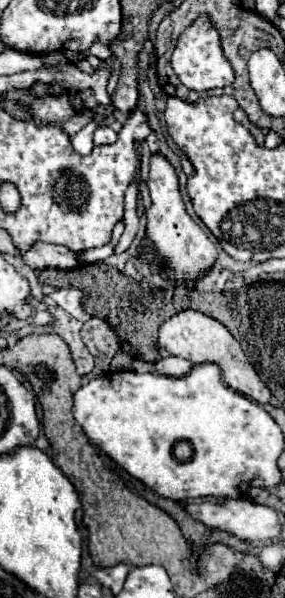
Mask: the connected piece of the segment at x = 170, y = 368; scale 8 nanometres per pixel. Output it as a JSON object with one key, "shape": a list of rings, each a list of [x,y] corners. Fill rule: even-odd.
{"shape":[[[166,356],[160,362],[156,362],[156,370],[164,376],[182,378],[192,370],[192,362],[188,362],[184,358],[176,358],[176,356]]]}

